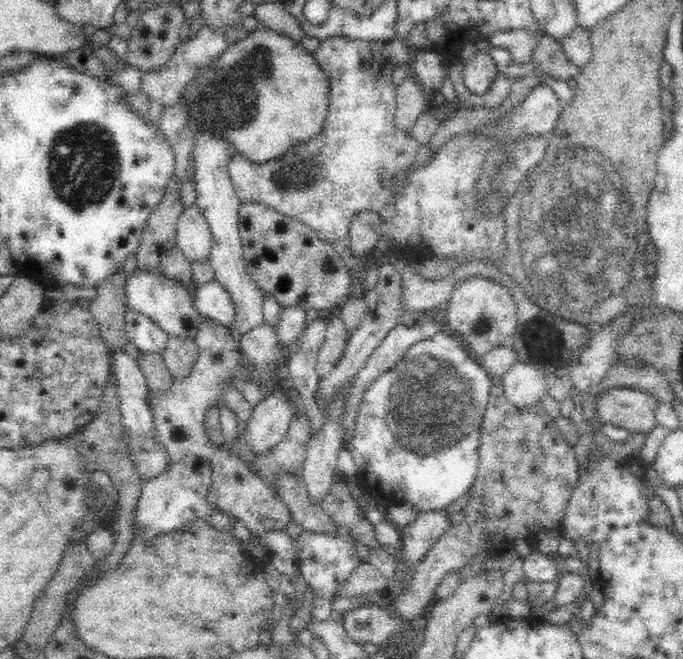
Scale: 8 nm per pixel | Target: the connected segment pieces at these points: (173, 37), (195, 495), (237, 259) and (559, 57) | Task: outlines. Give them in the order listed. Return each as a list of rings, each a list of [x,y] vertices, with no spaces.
[[[158,4],[154,10],[146,10],[140,20],[136,22],[136,26],[132,28],[130,36],[126,38],[128,42],[128,48],[126,48],[126,64],[134,66],[134,68],[140,68],[142,72],[144,70],[150,70],[158,64],[164,64],[176,44],[180,42],[180,28],[184,24],[184,12],[180,10],[180,6],[174,6],[174,4]]]
[[[186,458],[180,464],[174,464],[166,474],[158,474],[152,480],[146,480],[142,484],[140,500],[134,508],[134,522],[132,522],[132,544],[140,546],[142,550],[148,550],[154,546],[154,540],[160,536],[166,536],[170,532],[180,530],[184,524],[190,524],[194,520],[206,520],[210,526],[220,530],[232,530],[230,522],[236,522],[230,514],[220,514],[216,508],[206,506],[204,494],[210,486],[212,466],[210,460],[204,458]]]
[[[198,136],[198,142],[194,142],[196,152],[196,206],[204,214],[210,230],[210,264],[214,270],[214,278],[224,284],[228,290],[228,296],[234,306],[234,326],[236,332],[246,332],[250,326],[260,324],[264,320],[264,298],[266,292],[256,284],[254,276],[248,270],[246,258],[244,258],[244,244],[238,228],[238,204],[242,204],[236,196],[236,190],[232,186],[228,164],[232,160],[230,148],[220,140],[212,136]]]
[[[546,34],[538,36],[538,44],[534,48],[534,66],[538,66],[544,74],[548,74],[554,80],[570,80],[570,78],[578,78],[582,68],[574,66],[568,62],[562,44],[560,42],[552,42]]]

